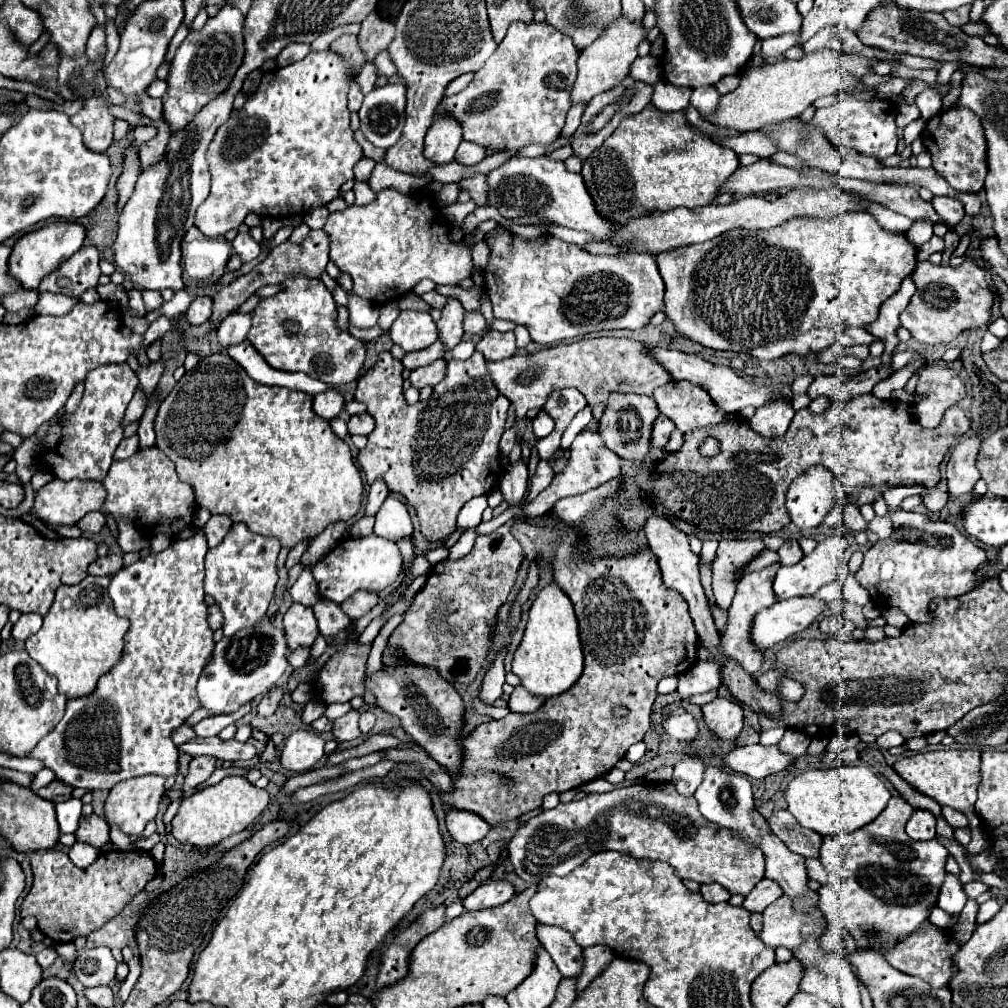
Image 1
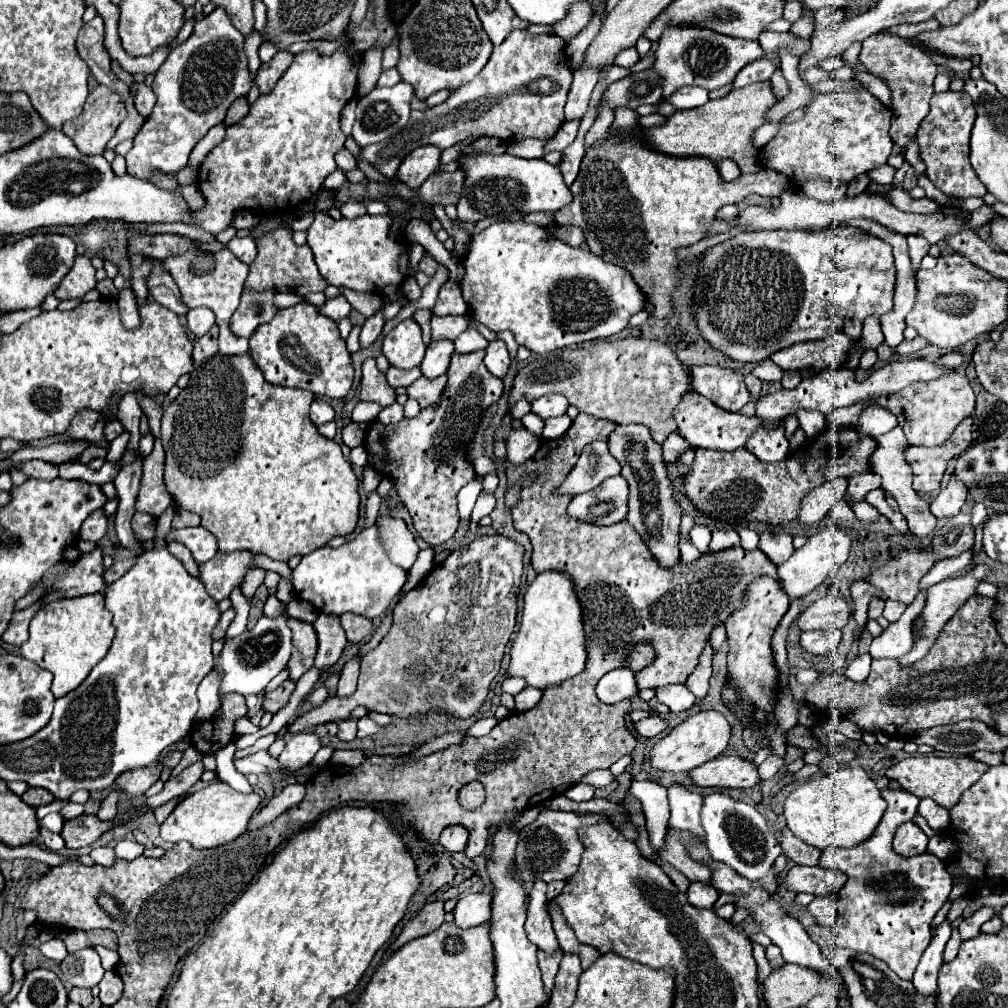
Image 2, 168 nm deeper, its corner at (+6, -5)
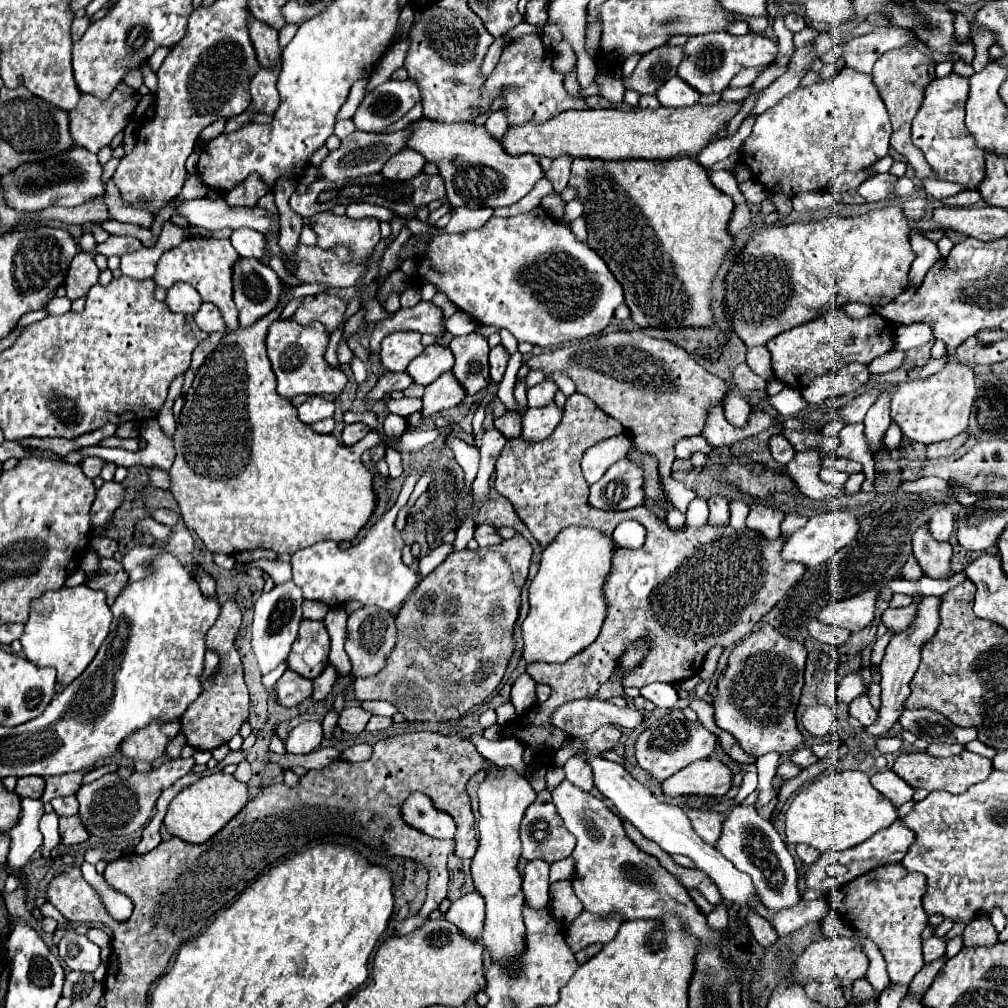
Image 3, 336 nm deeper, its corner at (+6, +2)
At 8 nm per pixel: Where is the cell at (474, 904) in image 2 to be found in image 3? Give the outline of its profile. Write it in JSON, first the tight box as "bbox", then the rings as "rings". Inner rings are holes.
{"bbox":[445,891,485,941],"rings":[[[473,891],[459,897],[445,913],[445,919],[453,923],[467,939],[477,941],[481,937],[483,919],[485,919],[485,903],[481,901],[481,895]]]}

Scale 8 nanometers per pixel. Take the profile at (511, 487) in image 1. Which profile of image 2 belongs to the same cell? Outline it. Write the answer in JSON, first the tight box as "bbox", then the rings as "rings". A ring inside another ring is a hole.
{"bbox":[505,428,541,466],"rings":[[[525,428],[521,430],[511,430],[505,446],[507,446],[507,462],[513,466],[521,466],[525,464],[529,458],[533,458],[533,454],[539,448],[541,438],[529,434]]]}

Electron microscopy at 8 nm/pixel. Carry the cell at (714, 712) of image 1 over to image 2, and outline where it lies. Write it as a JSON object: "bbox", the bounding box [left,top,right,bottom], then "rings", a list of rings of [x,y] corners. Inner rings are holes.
{"bbox":[651,712,731,772],"rings":[[[699,712],[687,718],[681,726],[673,728],[665,738],[661,738],[651,750],[653,768],[667,772],[689,772],[713,758],[717,758],[729,744],[731,726],[721,712]]]}

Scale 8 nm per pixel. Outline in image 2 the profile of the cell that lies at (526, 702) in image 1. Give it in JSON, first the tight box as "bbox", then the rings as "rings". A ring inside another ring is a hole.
{"bbox":[515,688,543,712],"rings":[[[523,688],[517,696],[515,696],[515,712],[527,712],[529,708],[533,708],[539,700],[541,700],[543,692],[537,688]]]}

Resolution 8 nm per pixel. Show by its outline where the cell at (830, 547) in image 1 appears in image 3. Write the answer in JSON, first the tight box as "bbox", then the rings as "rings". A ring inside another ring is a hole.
{"bbox":[783,511,859,567],"rings":[[[825,511],[825,513],[819,513],[819,515],[811,517],[805,523],[805,527],[795,531],[787,539],[785,549],[783,549],[783,557],[785,557],[785,561],[797,561],[797,563],[803,563],[805,567],[819,565],[821,561],[827,561],[835,551],[849,545],[849,541],[853,541],[853,537],[857,535],[857,531],[859,531],[859,519],[849,511]]]}

